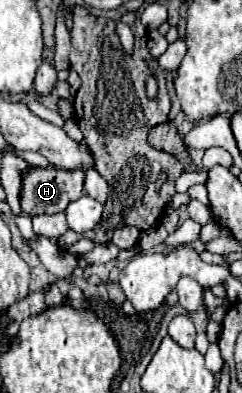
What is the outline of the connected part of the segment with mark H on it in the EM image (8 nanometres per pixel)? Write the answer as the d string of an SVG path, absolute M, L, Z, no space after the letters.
M28 168L24 170L22 186L22 212L28 216L64 212L72 200L82 196L84 172L82 170L56 170L56 168Z

